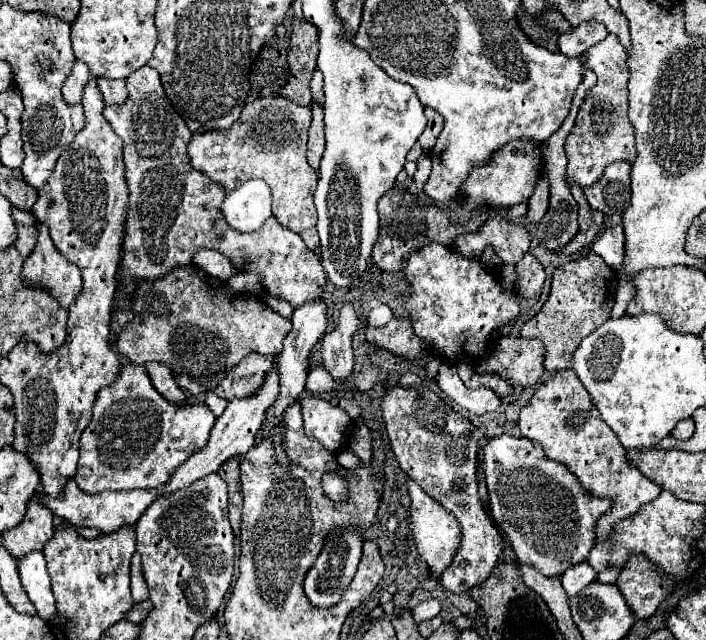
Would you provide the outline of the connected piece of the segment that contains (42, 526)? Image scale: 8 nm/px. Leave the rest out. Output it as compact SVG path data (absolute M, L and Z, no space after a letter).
M29 504L25 518L11 530L1 534L3 548L15 558L27 556L27 552L41 550L55 534L53 526L53 512L43 504Z

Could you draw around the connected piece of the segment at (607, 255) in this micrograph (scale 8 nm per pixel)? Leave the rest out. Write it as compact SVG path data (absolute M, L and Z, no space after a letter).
M613 224L599 234L599 238L593 244L593 252L599 254L605 260L605 264L619 270L623 262L623 244L625 244L623 228L621 224Z

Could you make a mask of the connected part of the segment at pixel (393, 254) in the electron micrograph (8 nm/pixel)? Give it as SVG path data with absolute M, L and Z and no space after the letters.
M391 188L379 200L379 218L381 218L381 228L379 228L379 240L373 250L373 262L385 272L401 270L405 260L413 252L421 250L421 246L431 244L431 242L439 242L439 244L449 246L457 234L477 230L487 220L487 216L481 214L481 216L475 216L473 220L469 220L467 224L457 224L449 218L447 212L439 210L433 204L423 202L421 198L413 196L409 190L399 190L399 188Z

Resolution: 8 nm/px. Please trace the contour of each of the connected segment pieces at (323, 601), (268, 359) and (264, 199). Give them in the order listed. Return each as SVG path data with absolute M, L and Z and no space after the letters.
M337 528L333 534L327 536L325 546L321 550L321 554L317 556L315 564L311 566L311 570L305 576L305 594L309 598L309 602L317 608L331 608L333 604L337 604L345 592L345 588L351 584L355 572L357 572L357 564L361 558L361 532L353 530L353 528Z
M249 354L243 358L237 368L233 368L221 384L215 388L215 394L233 400L233 398L247 398L257 394L261 384L265 382L265 376L269 374L269 368L277 362L277 356L263 356L263 354Z
M247 180L227 192L221 208L227 224L239 232L255 232L271 212L271 188L263 180Z

